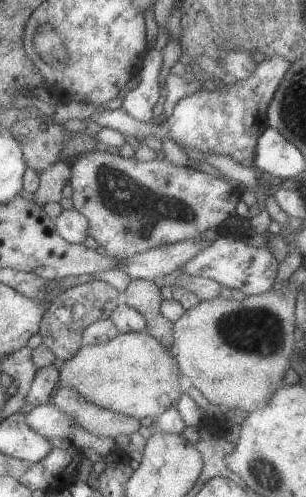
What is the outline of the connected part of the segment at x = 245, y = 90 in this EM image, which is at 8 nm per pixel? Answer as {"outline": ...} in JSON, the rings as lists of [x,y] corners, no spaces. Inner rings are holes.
{"outline":[[[280,55],[265,57],[256,65],[248,78],[236,79],[236,82],[227,85],[224,91],[219,88],[208,91],[204,88],[190,96],[182,96],[173,106],[172,113],[165,117],[159,126],[138,121],[120,108],[97,109],[90,120],[96,122],[98,126],[117,130],[125,137],[131,136],[141,140],[148,132],[158,137],[163,133],[166,138],[170,138],[181,148],[196,149],[203,154],[210,154],[210,152],[222,154],[222,156],[229,156],[242,166],[253,167],[256,141],[267,127],[265,121],[267,106],[288,68],[290,68],[290,62]]]}

